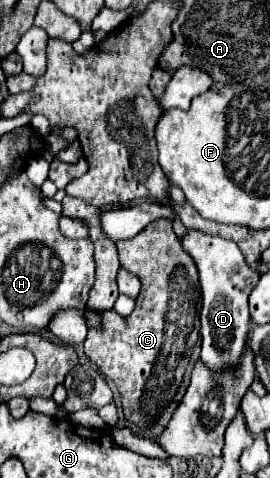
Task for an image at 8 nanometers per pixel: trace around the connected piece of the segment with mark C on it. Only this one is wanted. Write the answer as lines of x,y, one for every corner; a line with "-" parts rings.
165,218
151,222
129,240
119,240
117,248
121,266
141,280
141,292
129,316
123,318
115,310
101,312
103,330
89,330
85,356
105,378
115,382
127,426
147,430
151,428
151,418
157,418
175,398
191,350
199,340
201,286
193,258
185,254
181,240

